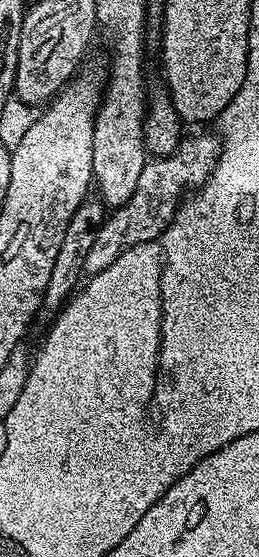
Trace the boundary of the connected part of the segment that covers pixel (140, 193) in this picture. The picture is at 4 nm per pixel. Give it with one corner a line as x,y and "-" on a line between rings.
215,135
181,139
180,145
169,156
152,156
145,159
144,169
138,178
138,186
134,189
134,194
130,194
130,202
115,209
97,227
94,246
90,246
90,254
86,254
84,259
83,275
88,278
97,276
127,248
158,238
158,234
166,230
166,226
176,215
176,210
185,199
186,193
208,179
217,159
218,140

